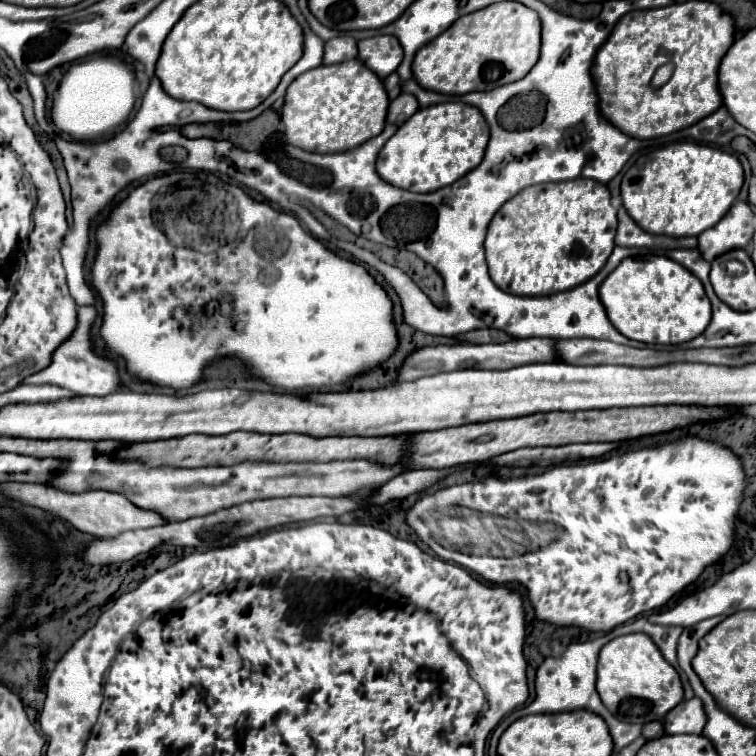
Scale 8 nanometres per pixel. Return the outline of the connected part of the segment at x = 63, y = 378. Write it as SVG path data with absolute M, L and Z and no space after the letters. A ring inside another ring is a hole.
M81 306L79 308L79 326L77 326L75 334L63 346L59 346L59 350L53 354L51 364L45 370L25 378L25 382L51 382L51 384L57 384L57 386L63 386L63 388L75 392L77 396L107 396L113 392L123 392L123 382L119 380L117 362L113 358L101 356L93 350L93 340L91 340L89 330L91 330L95 318L97 318L97 310L93 306Z

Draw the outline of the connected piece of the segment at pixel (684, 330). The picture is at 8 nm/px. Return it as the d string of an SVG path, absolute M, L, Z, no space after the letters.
M643 254L643 256L633 256L623 260L611 276L601 284L599 290L601 302L607 310L607 316L611 324L627 338L643 342L643 344L683 344L707 328L711 320L711 302L705 296L703 284L681 264L667 256L655 256L655 254Z

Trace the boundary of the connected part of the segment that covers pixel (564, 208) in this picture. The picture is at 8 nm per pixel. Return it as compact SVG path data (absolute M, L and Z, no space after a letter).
M569 180L535 184L515 194L493 216L487 238L485 258L491 280L509 294L517 296L549 296L571 290L593 278L613 252L613 238L617 230L617 210L609 202L609 190L597 180Z

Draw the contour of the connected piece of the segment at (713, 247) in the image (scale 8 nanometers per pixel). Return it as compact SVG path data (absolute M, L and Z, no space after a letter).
M735 202L719 224L699 236L699 252L703 260L713 262L717 256L747 248L755 232L755 214L747 202Z

